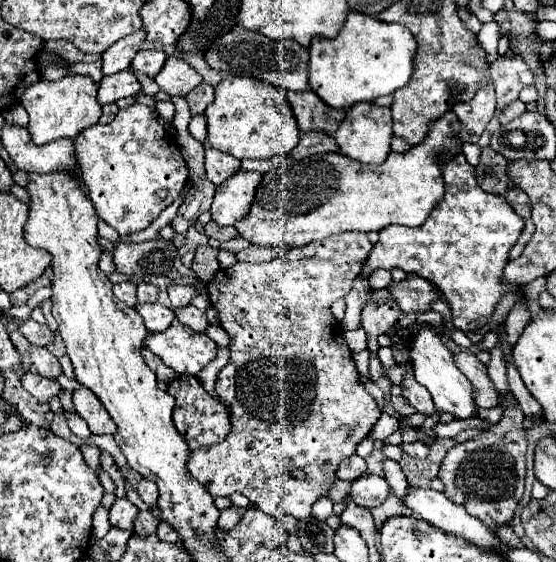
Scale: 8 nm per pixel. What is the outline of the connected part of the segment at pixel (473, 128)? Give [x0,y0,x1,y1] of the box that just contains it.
[451,81,495,143]

